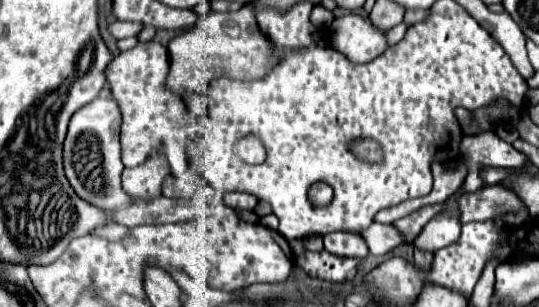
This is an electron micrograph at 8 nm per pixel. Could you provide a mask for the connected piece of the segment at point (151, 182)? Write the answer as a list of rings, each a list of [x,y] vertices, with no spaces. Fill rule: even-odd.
[[[151,156],[145,164],[123,170],[123,190],[133,200],[155,200],[161,196],[161,186],[169,174],[163,156]]]

